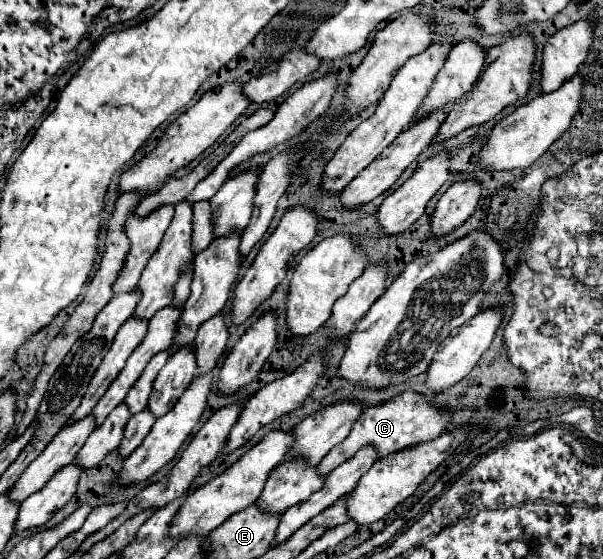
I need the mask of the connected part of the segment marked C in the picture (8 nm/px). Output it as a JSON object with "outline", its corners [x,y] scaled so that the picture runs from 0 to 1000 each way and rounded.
{"outline":[[[670,701],[653,708],[647,719],[630,723],[630,726],[614,726],[607,730],[597,748],[590,751],[590,758],[584,762],[577,784],[570,791],[564,791],[561,798],[554,798],[537,819],[534,826],[524,834],[524,844],[531,852],[547,848],[557,834],[564,834],[567,826],[580,823],[597,801],[604,798],[617,798],[624,805],[624,819],[637,819],[643,812],[683,801],[690,794],[700,791],[713,791],[720,784],[726,784],[736,773],[740,755],[746,751],[746,737],[743,733],[726,733],[720,726],[713,726],[703,708],[690,705],[690,701]]]}

